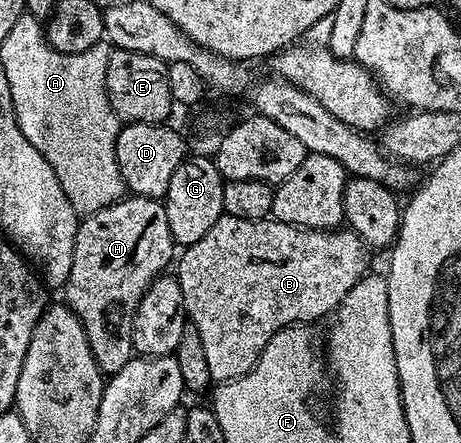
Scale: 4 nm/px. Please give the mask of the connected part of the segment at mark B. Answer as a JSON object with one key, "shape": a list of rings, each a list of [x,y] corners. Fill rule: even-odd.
{"shape":[[[227,215],[218,218],[214,227],[210,227],[210,231],[206,231],[206,235],[202,235],[202,239],[198,239],[198,243],[187,246],[179,254],[178,264],[174,269],[174,276],[182,287],[184,312],[187,320],[198,327],[199,338],[202,339],[203,351],[206,354],[207,366],[210,367],[213,382],[227,382],[246,375],[258,363],[263,349],[270,339],[273,339],[276,332],[280,332],[288,326],[303,326],[305,323],[311,323],[310,321],[316,321],[319,317],[326,316],[327,313],[328,316],[335,314],[351,288],[369,272],[368,254],[370,254],[369,247],[364,244],[363,239],[356,232],[348,227],[337,227],[329,231],[326,229],[302,229],[299,225],[282,223],[275,219],[255,221],[254,219],[234,219]]]}

